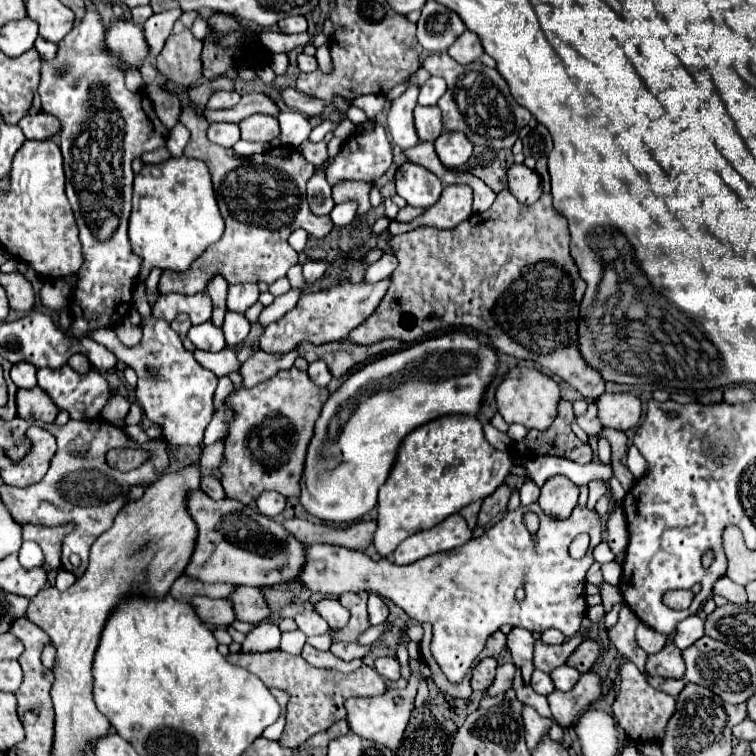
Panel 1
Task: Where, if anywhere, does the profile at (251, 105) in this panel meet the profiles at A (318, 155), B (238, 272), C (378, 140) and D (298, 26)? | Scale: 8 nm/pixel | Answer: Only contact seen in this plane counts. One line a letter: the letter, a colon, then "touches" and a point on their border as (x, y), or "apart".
A: apart
B: touches (204, 117)
C: apart
D: apart

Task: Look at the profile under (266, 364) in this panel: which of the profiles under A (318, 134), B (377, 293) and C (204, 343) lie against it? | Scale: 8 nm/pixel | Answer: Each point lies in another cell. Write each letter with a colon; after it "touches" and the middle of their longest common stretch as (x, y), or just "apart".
A: apart
B: touches (275, 353)
C: apart

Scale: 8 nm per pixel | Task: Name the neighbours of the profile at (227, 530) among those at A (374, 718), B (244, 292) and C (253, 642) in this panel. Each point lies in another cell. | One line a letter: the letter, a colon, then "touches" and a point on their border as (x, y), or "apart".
A: apart
B: apart
C: apart

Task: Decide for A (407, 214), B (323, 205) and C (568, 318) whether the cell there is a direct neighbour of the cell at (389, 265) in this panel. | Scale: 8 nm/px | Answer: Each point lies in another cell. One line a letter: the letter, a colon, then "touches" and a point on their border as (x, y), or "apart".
A: apart
B: apart
C: touches (397, 263)

